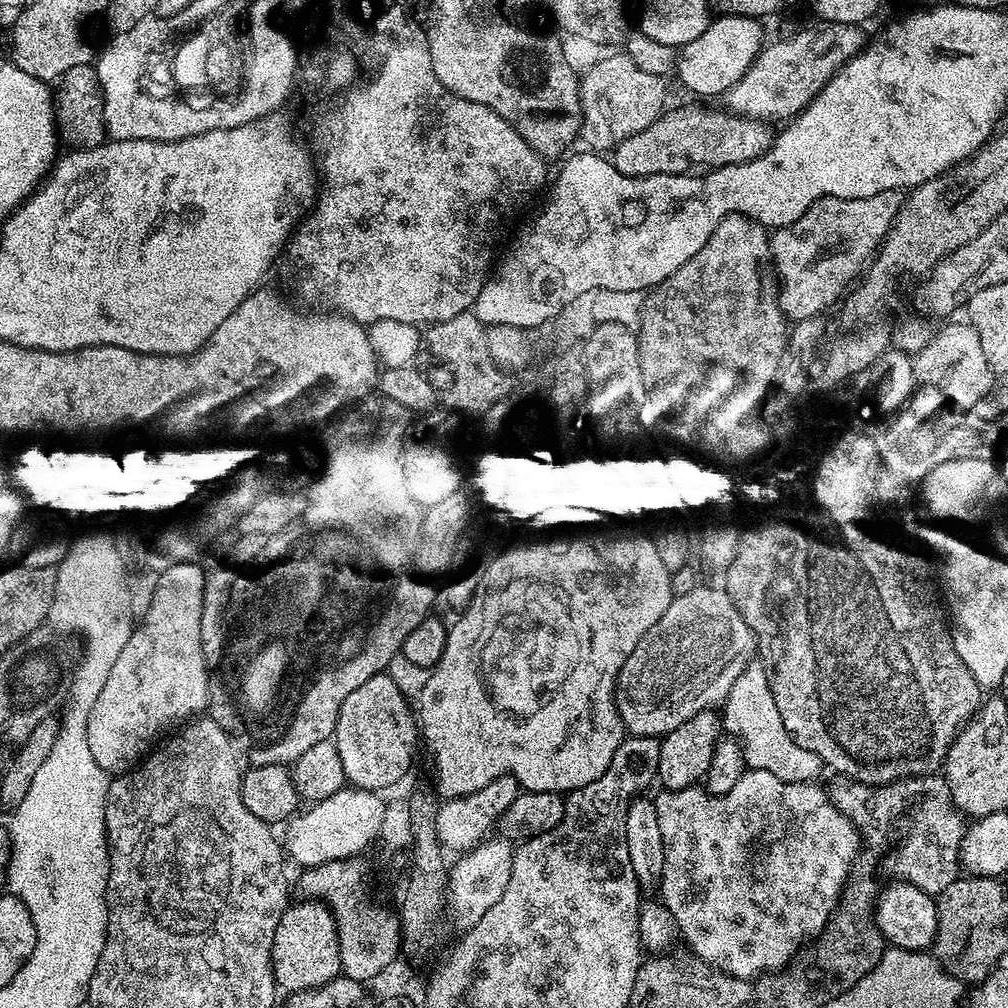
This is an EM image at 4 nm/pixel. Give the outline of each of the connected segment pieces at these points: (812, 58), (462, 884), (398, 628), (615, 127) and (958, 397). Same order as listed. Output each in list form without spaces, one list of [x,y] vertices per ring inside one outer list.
[[[816,22],[813,28],[804,28],[785,40],[765,43],[750,70],[746,70],[746,74],[742,74],[742,78],[738,78],[738,82],[724,93],[723,107],[739,116],[765,122],[795,116],[827,86],[844,63],[864,51],[866,39],[863,31],[865,29],[859,24]]]
[[[489,837],[480,842],[473,850],[463,853],[457,860],[456,864],[452,864],[448,875],[448,890],[445,892],[446,904],[449,913],[452,912],[455,924],[460,928],[459,931],[465,932],[478,924],[482,915],[490,910],[498,902],[499,898],[506,892],[506,885],[510,882],[510,870],[513,869],[513,854],[515,847],[511,845],[506,839]]]
[[[406,578],[400,581],[397,579],[393,583],[396,600],[392,604],[391,611],[388,611],[386,622],[380,628],[380,634],[363,647],[362,652],[359,653],[359,658],[352,660],[342,670],[326,674],[314,686],[314,690],[304,700],[299,716],[296,716],[296,723],[292,726],[292,733],[289,733],[284,743],[266,755],[271,763],[290,766],[302,754],[306,754],[307,750],[310,750],[315,743],[331,739],[335,735],[338,714],[341,713],[342,704],[346,702],[346,698],[373,676],[381,675],[384,671],[387,671],[391,660],[399,657],[399,654],[403,651],[403,648],[400,647],[400,642],[404,642],[402,640],[402,638],[405,638],[404,634],[408,634],[418,622],[426,622],[426,612],[424,612],[426,601],[423,594],[423,588],[426,584],[423,579],[415,579]]]
[[[626,54],[620,56],[604,56],[588,73],[580,76],[580,119],[582,121],[582,140],[592,150],[611,150],[626,138],[638,134],[638,130],[646,130],[665,111],[664,84],[659,76],[649,74],[639,68],[637,63]]]
[[[954,321],[943,323],[946,325],[940,330],[938,328],[926,346],[913,357],[915,386],[909,396],[908,408],[918,418],[933,416],[946,407],[975,409],[977,402],[995,380],[996,374],[983,353],[978,332],[970,322]]]

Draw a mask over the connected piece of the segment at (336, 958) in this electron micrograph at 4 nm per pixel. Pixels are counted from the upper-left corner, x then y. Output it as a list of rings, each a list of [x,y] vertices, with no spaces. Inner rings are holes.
[[[304,898],[299,902],[289,903],[278,922],[278,930],[274,930],[272,973],[285,993],[309,992],[341,975],[340,943],[331,908],[319,900]]]

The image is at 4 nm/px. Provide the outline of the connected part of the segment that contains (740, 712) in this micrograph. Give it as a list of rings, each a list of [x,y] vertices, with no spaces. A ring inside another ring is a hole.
[[[753,658],[738,676],[738,682],[730,690],[722,705],[722,728],[729,737],[735,738],[744,750],[744,763],[749,769],[766,770],[786,782],[819,781],[820,771],[826,766],[818,754],[806,750],[792,740],[792,735],[782,724],[778,714],[778,702],[774,702],[772,687],[768,681],[769,669],[759,659]]]

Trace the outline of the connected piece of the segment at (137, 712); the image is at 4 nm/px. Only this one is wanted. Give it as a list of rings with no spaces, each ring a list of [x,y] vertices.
[[[192,563],[167,565],[144,612],[144,628],[133,627],[130,642],[122,649],[120,660],[114,662],[106,686],[90,710],[86,742],[106,773],[129,771],[153,747],[152,739],[167,724],[179,725],[207,709],[210,668],[202,658],[199,634],[206,572]]]

